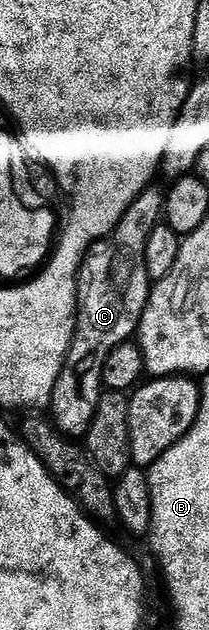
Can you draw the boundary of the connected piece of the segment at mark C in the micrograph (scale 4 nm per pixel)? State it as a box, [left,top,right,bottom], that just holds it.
[49,188,165,440]

